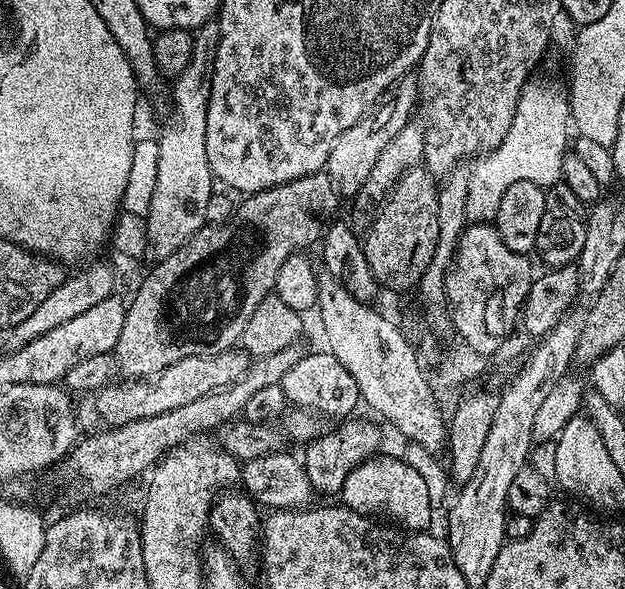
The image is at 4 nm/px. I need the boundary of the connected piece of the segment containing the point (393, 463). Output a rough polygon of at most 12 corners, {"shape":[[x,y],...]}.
{"shape":[[380,453],[349,473],[339,502],[409,533],[431,528],[426,481]]}

